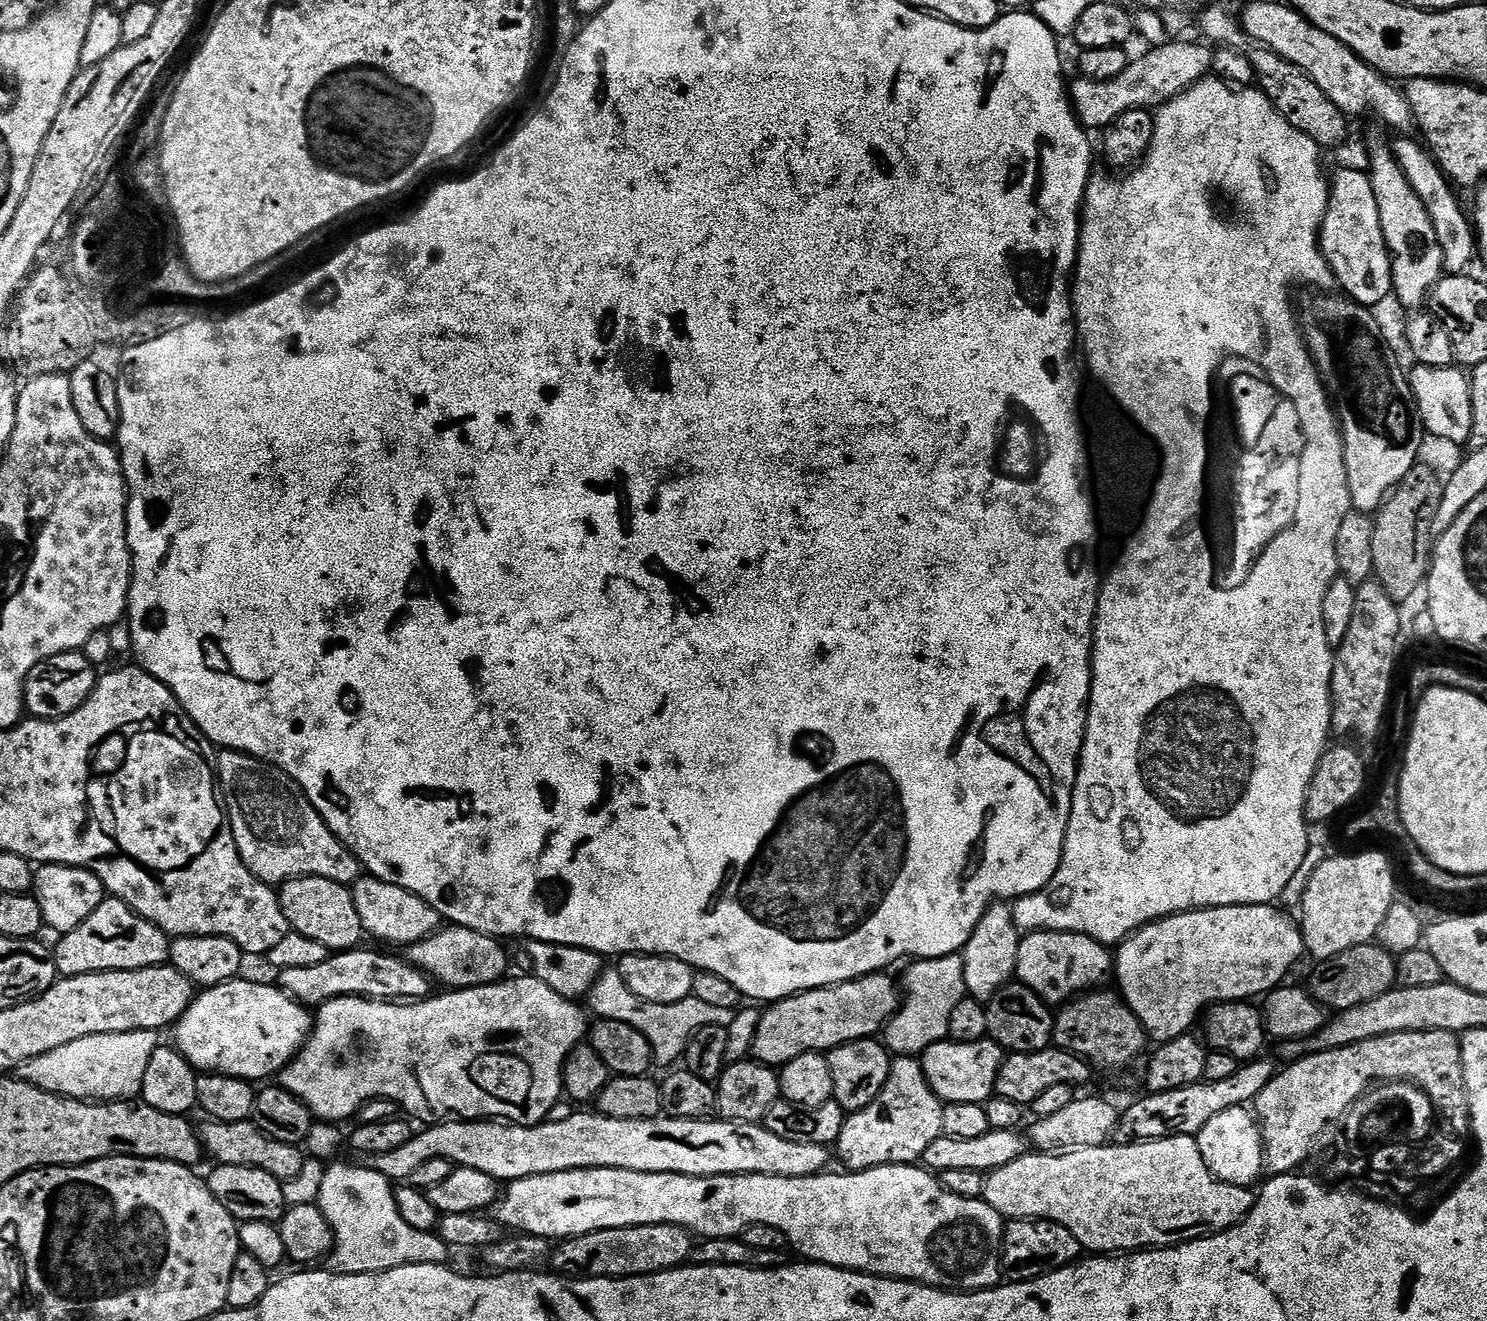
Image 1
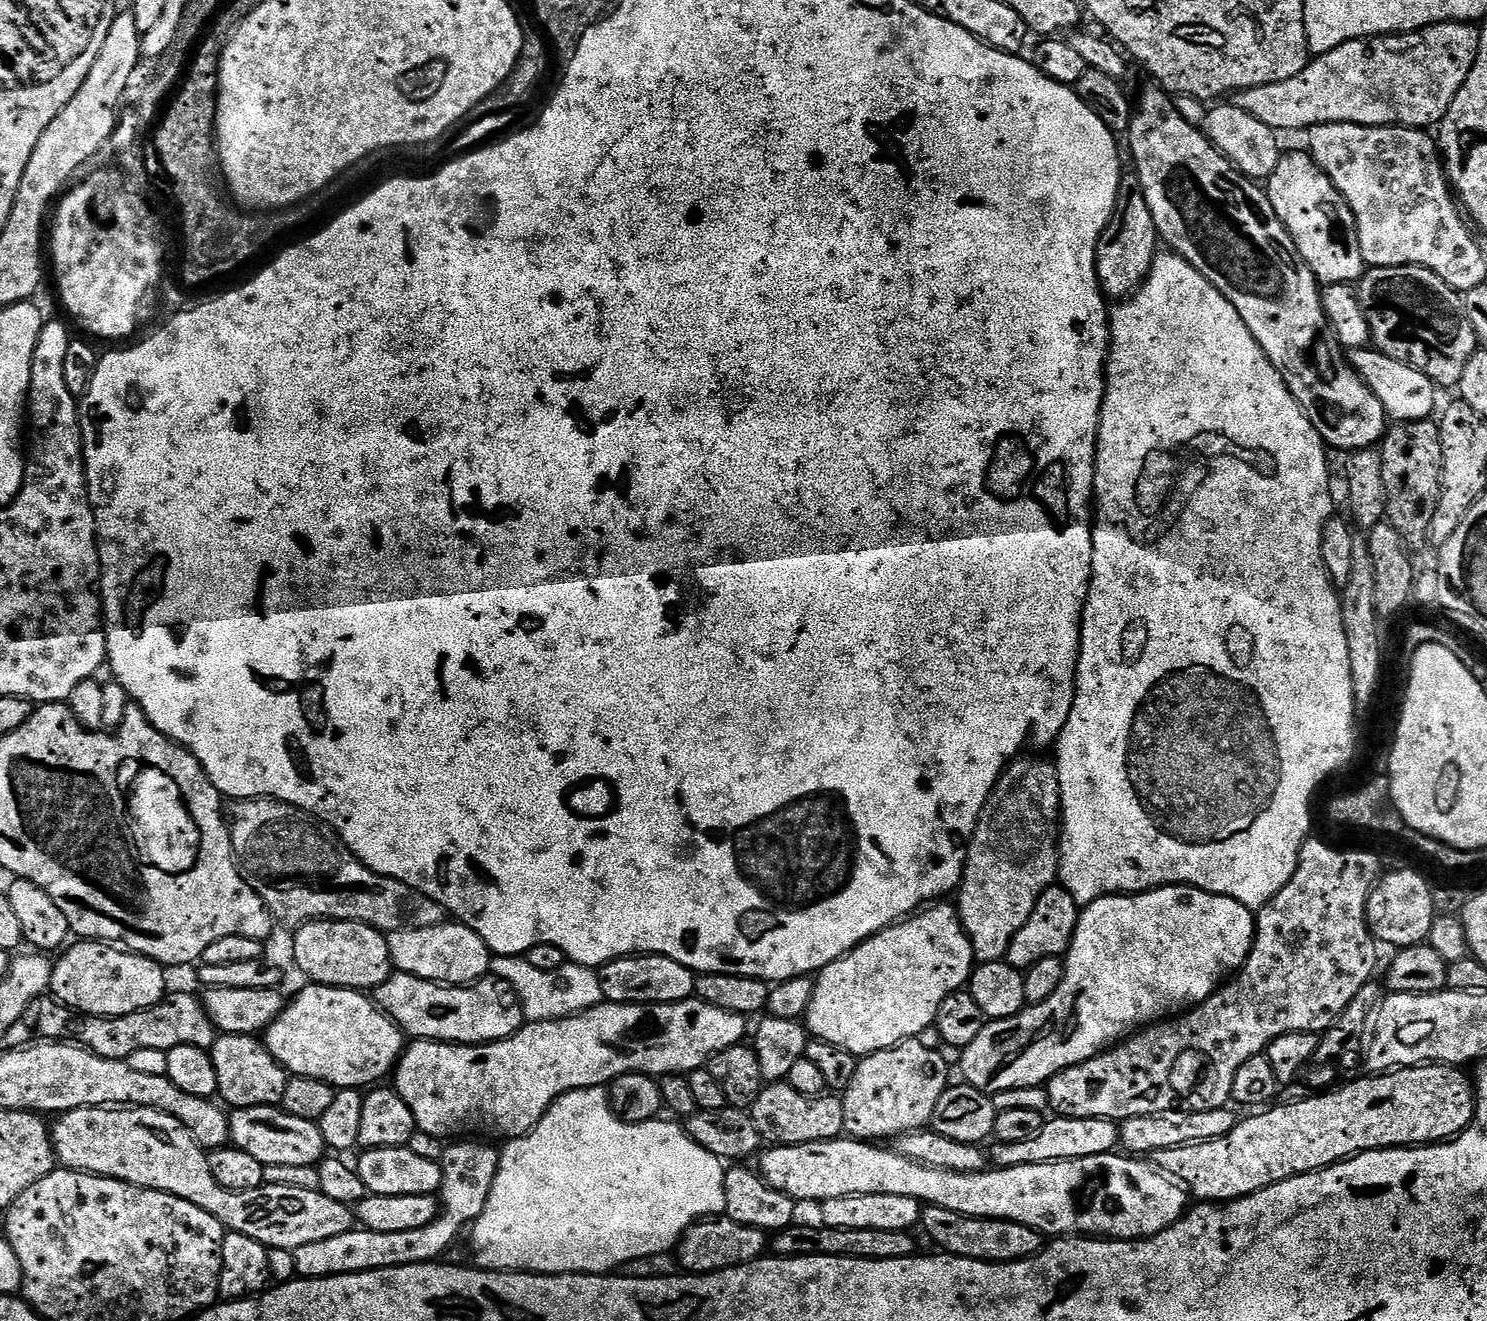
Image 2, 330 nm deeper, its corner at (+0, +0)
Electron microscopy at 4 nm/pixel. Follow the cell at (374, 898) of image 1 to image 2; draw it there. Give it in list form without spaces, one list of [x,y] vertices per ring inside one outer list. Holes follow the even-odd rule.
[[[445,922],[421,928],[400,928],[387,933],[393,969],[449,986],[471,986],[492,971],[494,953],[474,930],[459,922]]]

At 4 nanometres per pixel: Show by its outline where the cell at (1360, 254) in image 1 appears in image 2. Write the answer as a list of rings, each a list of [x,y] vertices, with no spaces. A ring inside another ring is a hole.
[[[1307,151],[1288,152],[1281,155],[1278,166],[1274,166],[1274,174],[1266,181],[1266,191],[1270,198],[1270,206],[1274,206],[1274,214],[1286,226],[1290,238],[1294,238],[1294,246],[1298,254],[1310,266],[1321,285],[1352,284],[1359,281],[1366,271],[1362,258],[1362,246],[1358,242],[1358,226],[1350,206],[1343,194],[1334,186],[1332,179],[1318,166],[1318,162]]]

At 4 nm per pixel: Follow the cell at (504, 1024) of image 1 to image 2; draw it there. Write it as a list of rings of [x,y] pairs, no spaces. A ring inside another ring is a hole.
[[[699,998],[674,1002],[673,1004],[609,1004],[601,1002],[592,1008],[587,1008],[585,1012],[563,1016],[560,1020],[533,1020],[525,1023],[524,1027],[519,1028],[508,1039],[489,1040],[486,1044],[450,1044],[439,1040],[413,1039],[405,1047],[404,1053],[400,1056],[400,1061],[394,1069],[394,1077],[396,1076],[394,1087],[396,1093],[406,1102],[406,1106],[410,1106],[410,1110],[416,1119],[416,1127],[421,1132],[434,1134],[441,1138],[464,1138],[469,1134],[479,1134],[484,1138],[501,1136],[501,1141],[507,1142],[509,1140],[516,1140],[520,1136],[525,1136],[544,1117],[548,1107],[559,1096],[564,1096],[567,1092],[573,1092],[579,1088],[607,1086],[612,1083],[614,1078],[618,1078],[627,1072],[644,1072],[648,1076],[659,1078],[673,1074],[687,1074],[693,1072],[696,1068],[705,1067],[714,1053],[741,1043],[745,1039],[744,1031],[747,1030],[748,1024],[749,1021],[745,1017],[734,1014],[730,1010],[718,1010],[718,1006],[710,1006],[705,1000]]]

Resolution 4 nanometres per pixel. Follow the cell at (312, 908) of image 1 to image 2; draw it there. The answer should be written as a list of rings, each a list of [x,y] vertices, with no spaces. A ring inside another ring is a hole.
[[[310,920],[295,929],[292,956],[311,983],[331,988],[374,990],[393,974],[388,938],[369,924],[353,920]]]

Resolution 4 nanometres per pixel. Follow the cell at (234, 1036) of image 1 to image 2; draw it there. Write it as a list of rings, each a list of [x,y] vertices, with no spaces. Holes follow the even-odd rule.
[[[311,982],[305,985],[263,1033],[268,1053],[292,1076],[318,1078],[337,1090],[364,1090],[383,1081],[380,1079],[395,1069],[404,1053],[405,1033],[363,991]]]

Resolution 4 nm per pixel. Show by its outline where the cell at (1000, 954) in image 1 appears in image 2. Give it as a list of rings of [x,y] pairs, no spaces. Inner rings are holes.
[[[1025,755],[1023,758],[1011,761],[1008,767],[1004,769],[1004,773],[1000,775],[998,782],[994,786],[994,790],[988,795],[988,801],[984,804],[980,817],[976,819],[976,828],[972,832],[972,839],[967,841],[966,844],[964,876],[960,879],[960,887],[958,889],[958,897],[960,896],[958,911],[964,932],[972,943],[972,955],[982,964],[1002,960],[1007,957],[1010,950],[1010,942],[1014,942],[1014,934],[1018,934],[1018,930],[1022,930],[1022,926],[1026,926],[1026,918],[1030,918],[1030,914],[1034,914],[1034,906],[1038,906],[1038,898],[1042,898],[1045,890],[1057,883],[1060,871],[1060,825],[1062,817],[1060,815],[1060,787],[1056,777],[1056,765],[1051,759],[1039,760],[1036,756],[1027,756]]]

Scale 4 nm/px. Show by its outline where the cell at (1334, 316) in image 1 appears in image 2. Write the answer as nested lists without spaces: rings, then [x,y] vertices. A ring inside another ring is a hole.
[[[1159,86],[1151,87],[1141,94],[1140,101],[1138,99],[1135,101],[1132,121],[1128,127],[1126,139],[1128,139],[1128,148],[1132,151],[1132,160],[1136,163],[1136,168],[1134,168],[1135,175],[1139,176],[1140,185],[1146,194],[1146,206],[1150,206],[1150,214],[1154,214],[1157,237],[1163,243],[1165,240],[1168,243],[1165,245],[1175,252],[1177,256],[1182,257],[1186,262],[1190,262],[1190,266],[1194,266],[1194,270],[1198,270],[1198,274],[1202,274],[1208,279],[1228,299],[1230,306],[1234,306],[1234,310],[1238,310],[1242,322],[1246,322],[1250,334],[1254,334],[1258,346],[1262,346],[1266,358],[1270,358],[1274,370],[1278,370],[1278,374],[1286,382],[1290,394],[1294,394],[1294,398],[1300,403],[1302,410],[1310,418],[1314,430],[1318,430],[1321,441],[1329,449],[1341,448],[1344,454],[1351,454],[1360,452],[1363,448],[1376,448],[1383,441],[1384,434],[1390,427],[1390,417],[1385,414],[1382,402],[1378,402],[1374,390],[1370,390],[1370,386],[1366,381],[1354,371],[1349,357],[1346,355],[1346,349],[1340,345],[1338,338],[1332,332],[1332,327],[1326,318],[1326,310],[1322,306],[1322,298],[1320,297],[1322,285],[1317,280],[1316,275],[1310,270],[1310,266],[1306,266],[1306,262],[1298,254],[1298,250],[1294,246],[1294,238],[1290,238],[1286,226],[1282,226],[1282,222],[1274,214],[1274,206],[1270,206],[1270,198],[1267,191],[1257,181],[1251,180],[1249,176],[1239,172],[1212,145],[1197,125],[1186,122],[1186,118],[1182,118],[1182,114],[1178,114],[1175,99],[1169,93]]]

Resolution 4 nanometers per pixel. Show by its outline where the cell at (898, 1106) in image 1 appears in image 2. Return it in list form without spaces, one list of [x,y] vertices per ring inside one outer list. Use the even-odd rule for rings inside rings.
[[[923,1039],[906,1040],[860,1060],[854,1079],[842,1093],[844,1131],[851,1139],[884,1142],[887,1136],[899,1138],[905,1132],[927,1129],[932,1123],[938,1098],[950,1087],[950,1065],[935,1047],[927,1048]]]

